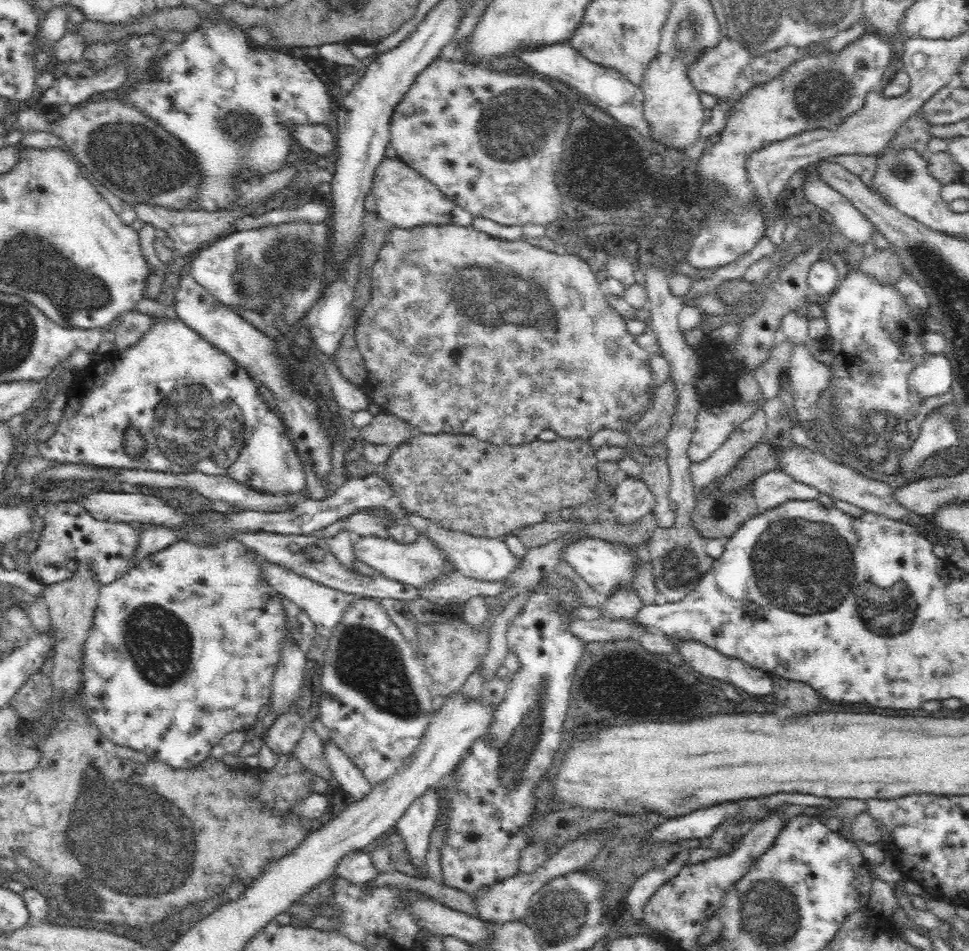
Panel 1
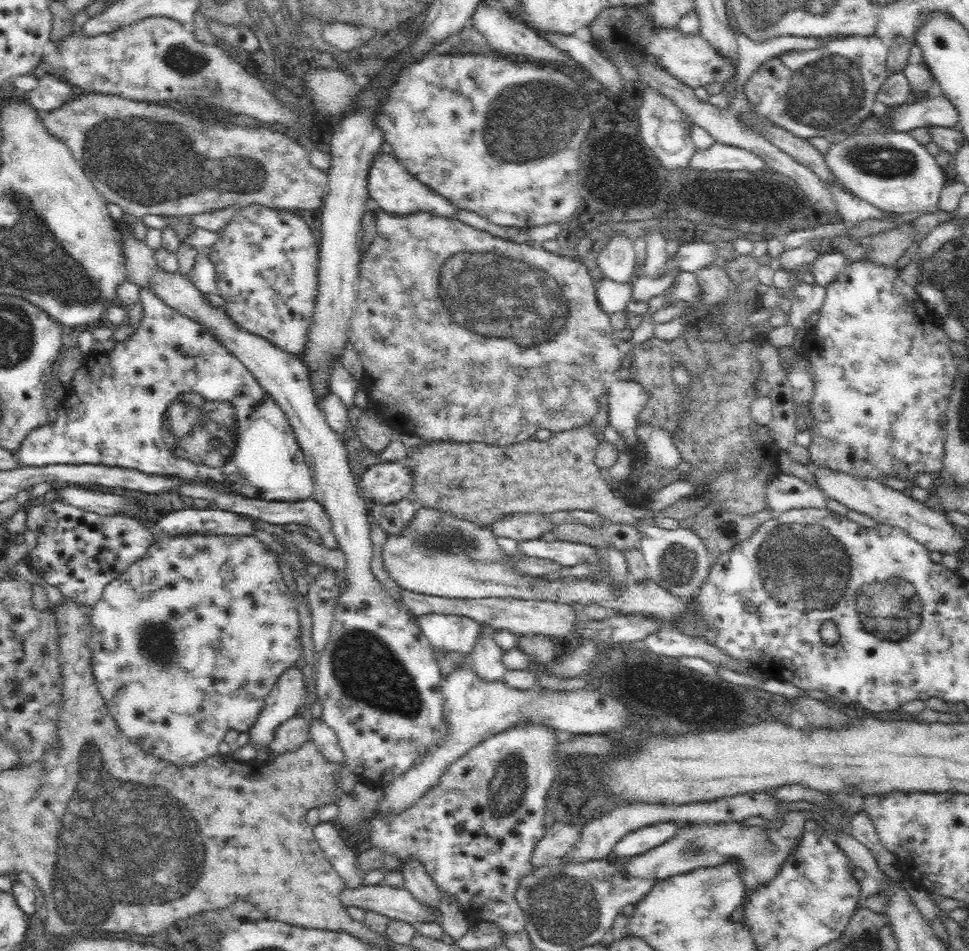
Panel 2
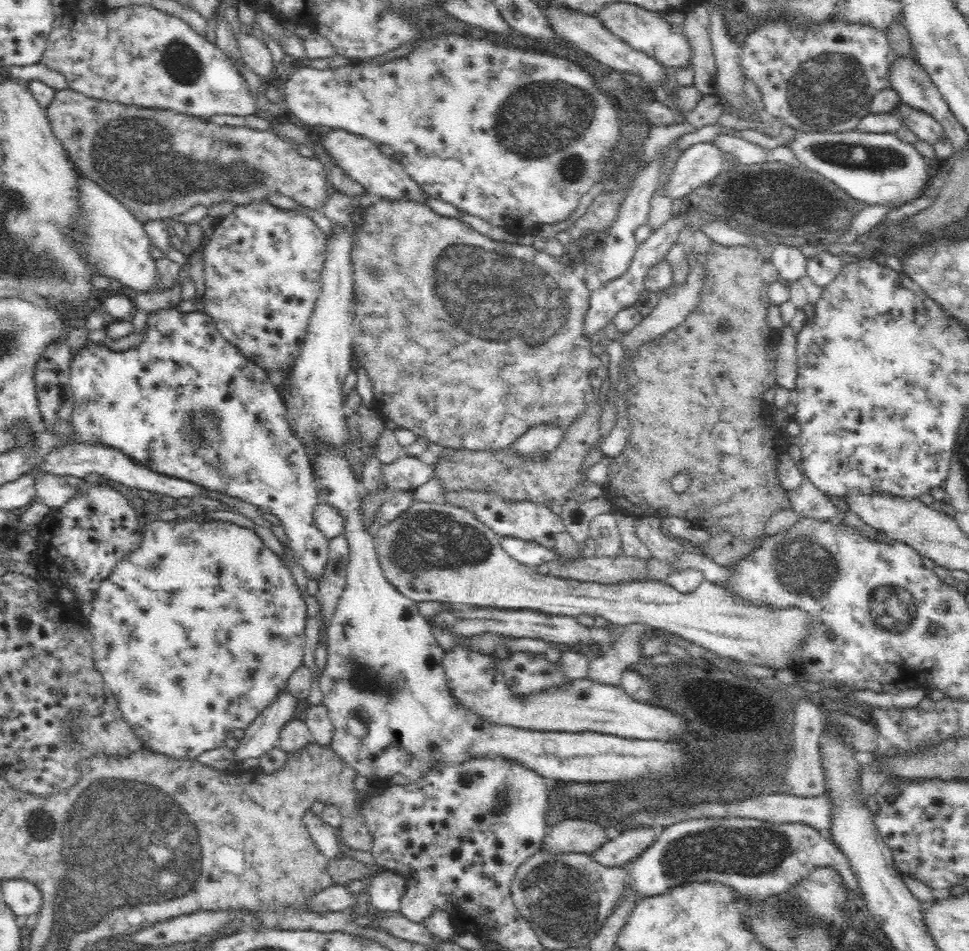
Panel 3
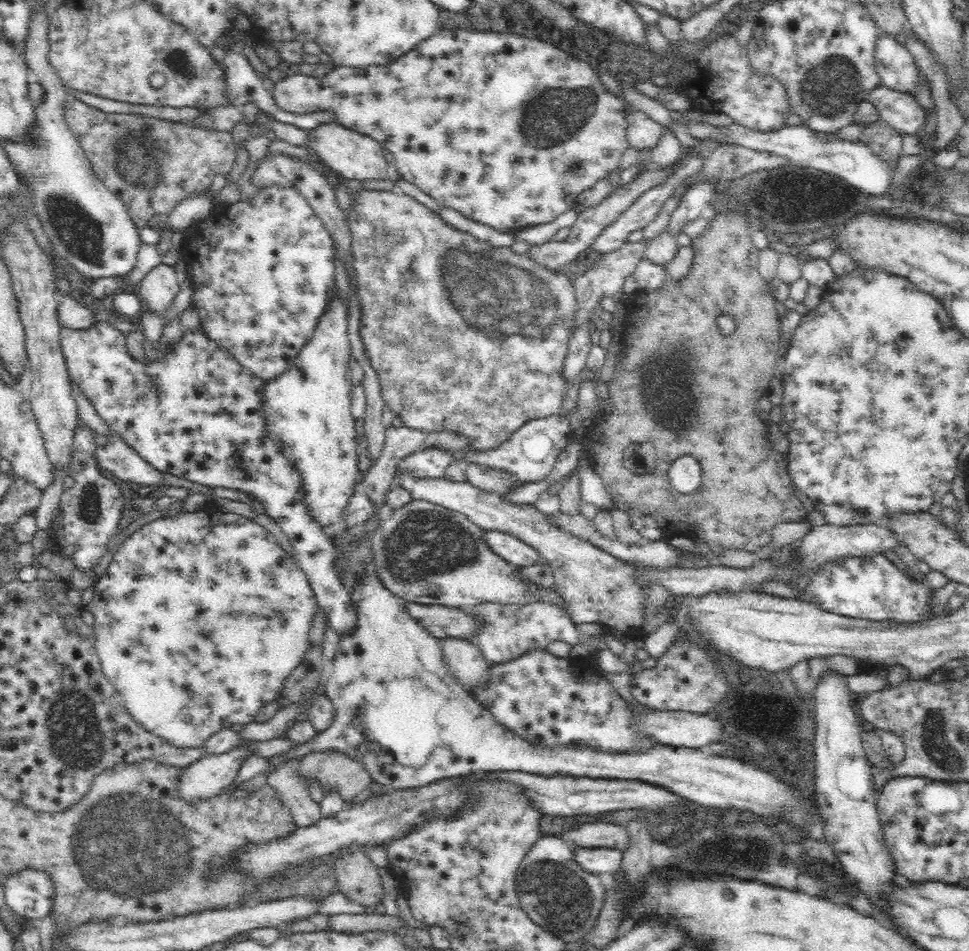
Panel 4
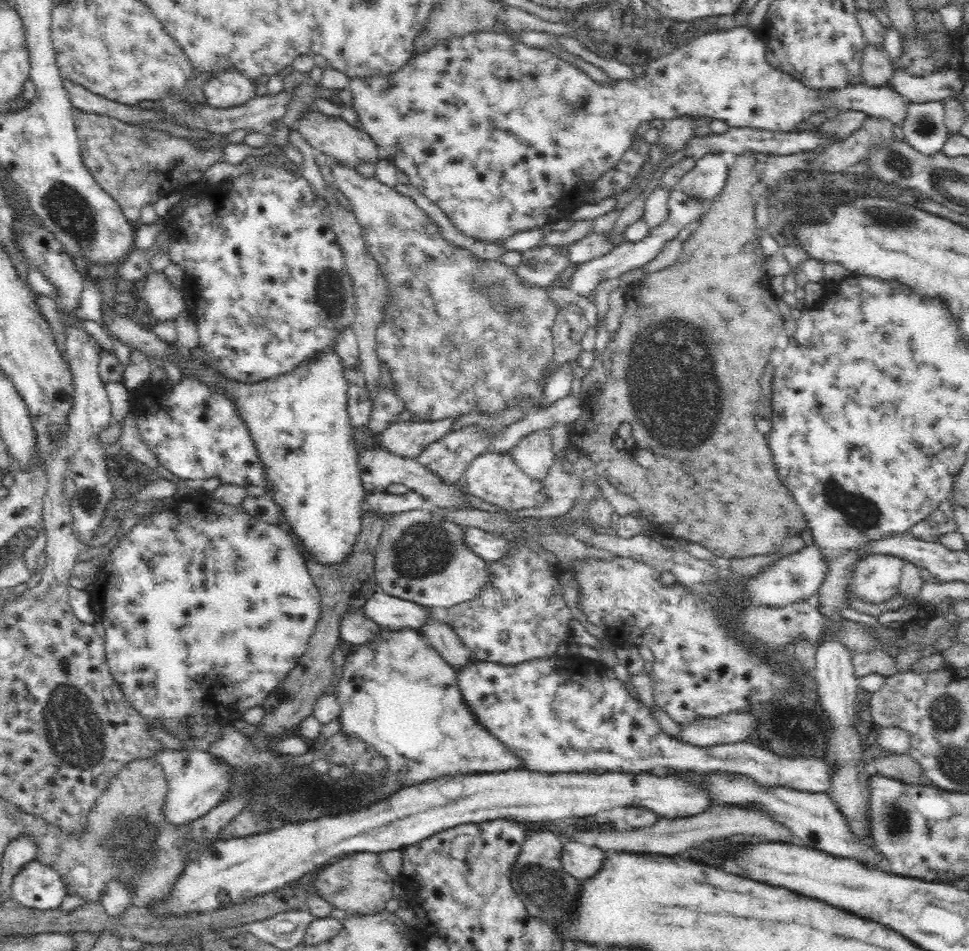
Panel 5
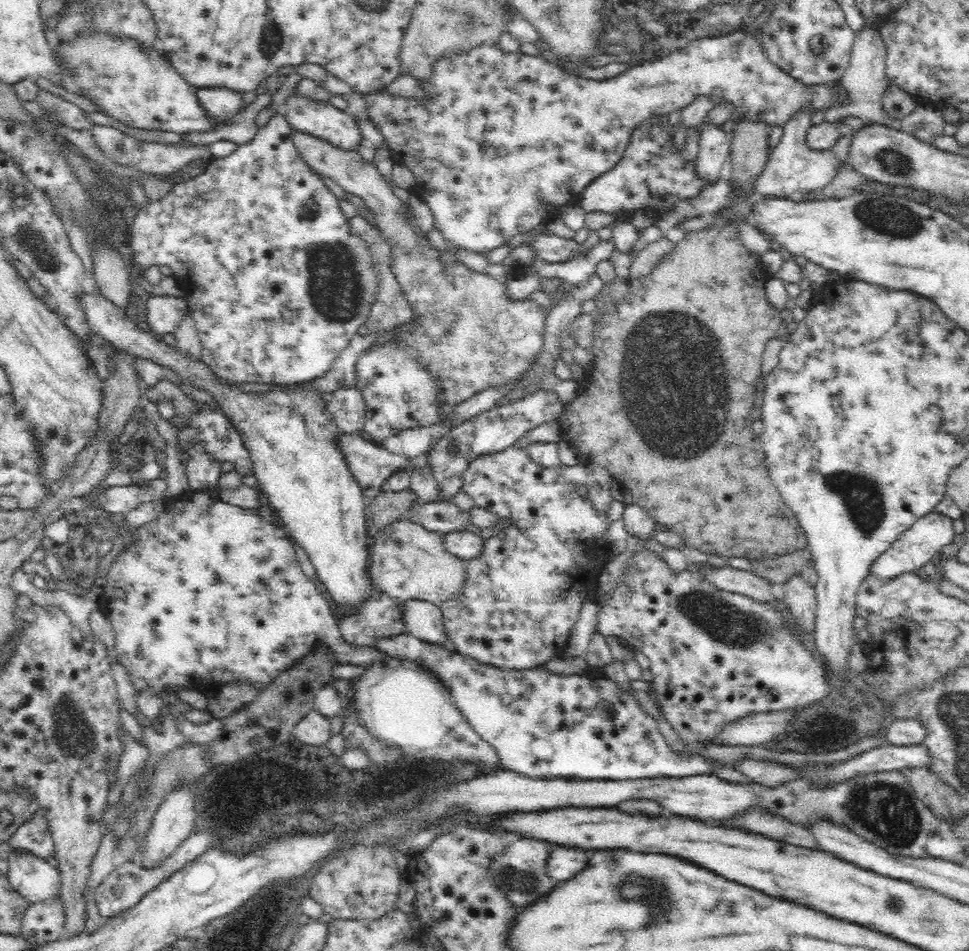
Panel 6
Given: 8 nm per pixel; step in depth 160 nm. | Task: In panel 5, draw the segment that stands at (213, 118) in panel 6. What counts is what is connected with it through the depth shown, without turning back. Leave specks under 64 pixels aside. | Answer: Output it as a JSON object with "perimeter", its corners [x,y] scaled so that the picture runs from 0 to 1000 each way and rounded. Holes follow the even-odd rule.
{"perimeter":[[[246,78],[221,79],[211,87],[209,99],[217,111],[243,113],[263,102],[263,86]]]}

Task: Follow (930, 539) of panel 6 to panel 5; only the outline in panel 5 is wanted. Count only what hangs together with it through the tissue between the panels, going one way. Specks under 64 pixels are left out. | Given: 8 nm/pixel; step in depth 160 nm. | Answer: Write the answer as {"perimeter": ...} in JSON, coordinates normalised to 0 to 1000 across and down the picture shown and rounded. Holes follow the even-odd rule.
{"perimeter":[[[896,580],[883,594],[882,612],[878,614],[877,618],[879,627],[905,635],[918,631],[925,625],[932,597],[936,593],[931,585],[925,585],[924,581]]]}

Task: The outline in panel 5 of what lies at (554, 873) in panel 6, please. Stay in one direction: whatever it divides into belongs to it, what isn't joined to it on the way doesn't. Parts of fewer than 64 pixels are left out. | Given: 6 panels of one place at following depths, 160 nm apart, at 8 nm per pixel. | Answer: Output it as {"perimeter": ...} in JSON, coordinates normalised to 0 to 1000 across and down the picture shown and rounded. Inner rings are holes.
{"perimeter":[[[590,884],[588,887],[581,889],[578,896],[578,913],[588,922],[595,925],[607,924],[619,913],[623,896],[617,892],[607,892],[603,887],[594,887]]]}

